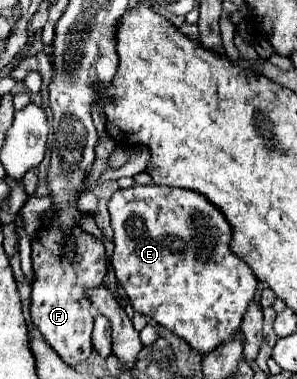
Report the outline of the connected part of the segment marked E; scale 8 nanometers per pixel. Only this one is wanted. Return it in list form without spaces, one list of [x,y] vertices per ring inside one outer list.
[[[134,185],[130,189],[118,189],[108,203],[108,211],[110,211],[110,219],[112,219],[114,245],[116,245],[114,255],[112,255],[112,265],[114,265],[114,271],[116,271],[116,279],[126,289],[126,295],[132,301],[134,309],[140,311],[140,313],[146,313],[148,317],[158,321],[162,327],[166,327],[168,331],[172,331],[174,335],[184,339],[194,353],[208,355],[210,351],[214,351],[222,343],[228,343],[240,331],[244,313],[246,313],[248,305],[254,301],[254,295],[256,295],[256,289],[258,289],[258,279],[252,273],[252,269],[230,249],[232,227],[226,221],[224,213],[216,205],[210,205],[210,201],[204,195],[190,191],[190,189],[178,189],[178,187],[168,187],[168,185]]]

